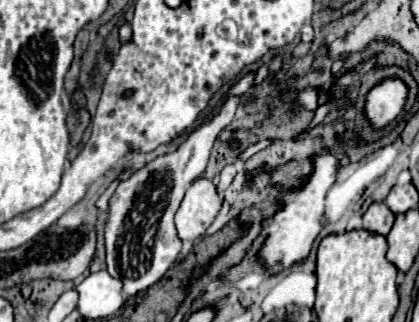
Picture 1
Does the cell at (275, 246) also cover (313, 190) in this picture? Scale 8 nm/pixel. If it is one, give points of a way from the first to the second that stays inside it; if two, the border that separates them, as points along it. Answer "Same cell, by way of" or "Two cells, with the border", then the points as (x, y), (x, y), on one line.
Same cell, by way of (307, 224)

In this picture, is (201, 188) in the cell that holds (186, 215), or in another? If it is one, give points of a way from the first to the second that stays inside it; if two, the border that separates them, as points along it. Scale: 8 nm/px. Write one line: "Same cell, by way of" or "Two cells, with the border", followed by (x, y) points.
Same cell, by way of (195, 203)

